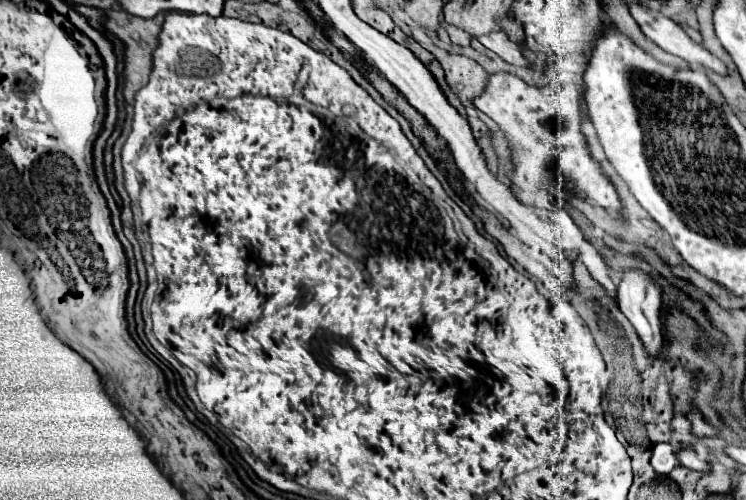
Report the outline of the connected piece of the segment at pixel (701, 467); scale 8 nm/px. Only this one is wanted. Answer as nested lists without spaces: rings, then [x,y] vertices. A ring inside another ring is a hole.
[[[684,449],[678,453],[678,461],[680,465],[692,469],[692,471],[708,471],[708,463],[706,461],[700,461],[696,451],[694,449]]]

